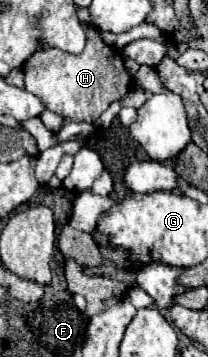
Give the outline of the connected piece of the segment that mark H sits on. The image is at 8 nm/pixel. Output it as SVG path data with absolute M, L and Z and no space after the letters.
M85 25L85 29L89 41L81 55L61 49L41 49L23 65L25 89L41 97L49 111L55 111L63 119L75 123L93 123L113 101L121 99L131 89L131 75L127 73L121 55L101 41L97 29L91 25Z

